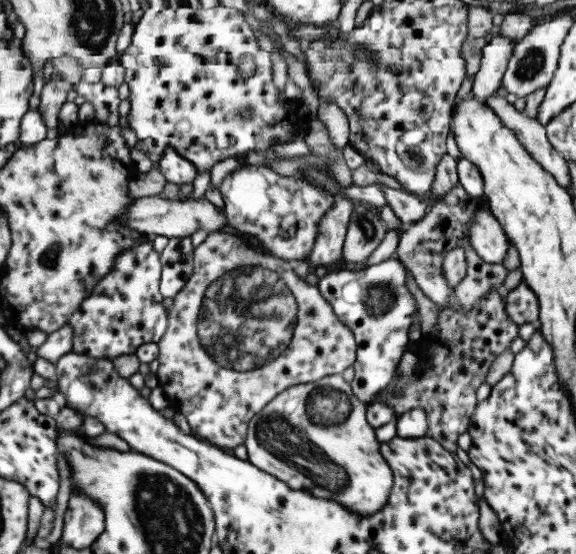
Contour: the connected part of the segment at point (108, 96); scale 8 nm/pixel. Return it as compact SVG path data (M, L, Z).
M84 81L72 84L72 88L77 96L83 96L89 104L93 105L96 119L105 121L107 126L119 124L117 106L120 100L116 88L103 86L101 82L87 84Z

